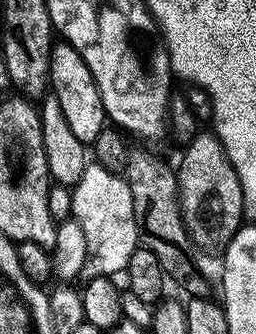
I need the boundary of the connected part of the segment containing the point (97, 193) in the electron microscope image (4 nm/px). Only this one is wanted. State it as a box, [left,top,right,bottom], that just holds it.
[71,163,141,278]

